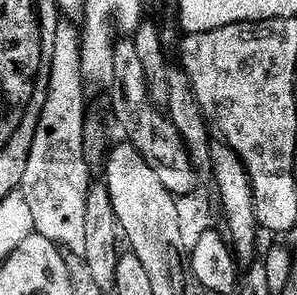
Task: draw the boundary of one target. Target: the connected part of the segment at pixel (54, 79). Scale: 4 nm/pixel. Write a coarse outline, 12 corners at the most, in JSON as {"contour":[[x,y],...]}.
{"contour":[[62,21],[20,192],[34,230],[85,253],[80,31]]}

